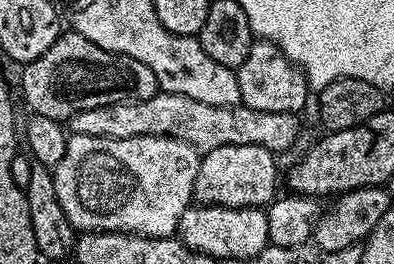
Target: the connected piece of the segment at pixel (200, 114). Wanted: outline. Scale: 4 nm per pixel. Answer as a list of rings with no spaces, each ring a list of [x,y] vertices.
[[[158,91],[154,97],[146,101],[128,101],[127,103],[111,103],[107,107],[91,107],[87,111],[79,111],[67,118],[67,129],[70,134],[78,133],[84,137],[106,137],[107,139],[131,139],[132,137],[174,137],[187,143],[202,154],[211,152],[215,147],[231,147],[232,145],[258,145],[267,147],[275,155],[281,155],[284,149],[292,147],[297,139],[301,125],[298,118],[291,113],[272,113],[271,111],[255,111],[243,104],[215,107],[207,103],[199,103],[199,99],[187,99],[187,95],[175,95]]]

